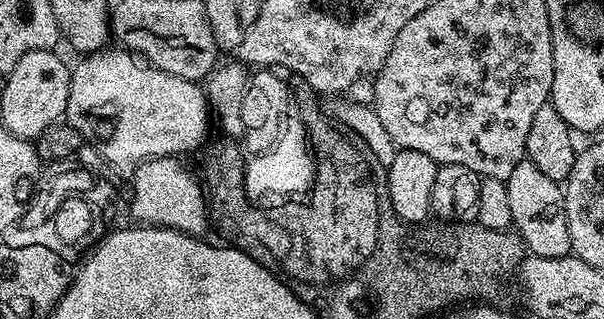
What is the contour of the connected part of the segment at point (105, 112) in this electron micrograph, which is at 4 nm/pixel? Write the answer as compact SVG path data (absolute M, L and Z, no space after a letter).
M103 49L87 54L78 64L73 64L70 72L70 88L68 89L68 105L64 116L65 122L70 122L70 127L82 139L87 139L96 150L102 154L102 159L110 167L115 167L120 174L126 177L133 176L136 168L141 167L150 162L151 159L165 160L167 157L182 157L185 151L194 151L206 139L206 134L210 131L210 123L212 127L212 112L210 104L206 102L206 92L195 80L181 79L172 73L164 73L159 67L153 67L145 57L138 54L137 51L128 51L125 49L117 49L118 51L110 51L111 49Z

